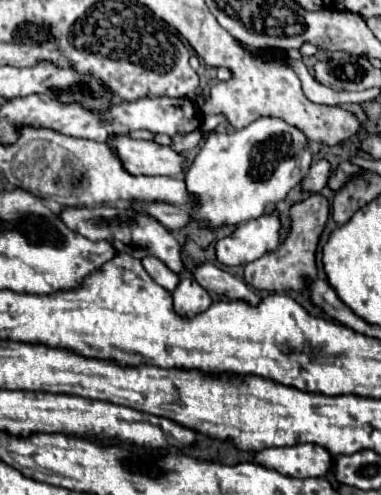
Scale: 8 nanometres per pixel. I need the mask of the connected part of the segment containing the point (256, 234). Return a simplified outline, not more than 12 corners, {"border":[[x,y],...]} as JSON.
{"border":[[265,213],[215,243],[221,265],[247,265],[279,247]]}

